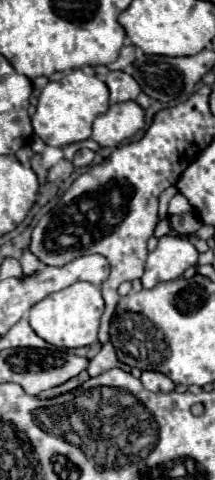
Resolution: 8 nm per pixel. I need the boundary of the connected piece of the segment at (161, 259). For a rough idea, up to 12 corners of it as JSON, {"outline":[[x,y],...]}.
{"outline":[[162,237],[146,259],[142,287],[152,289],[198,265],[190,241]]}

